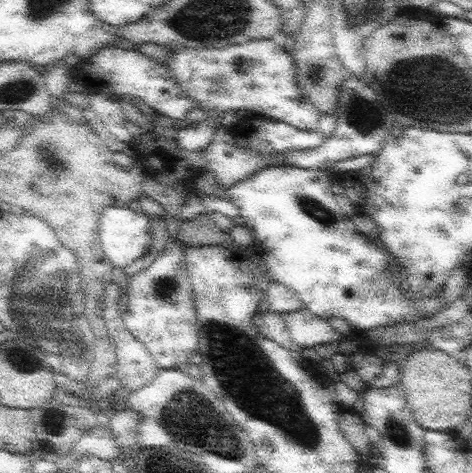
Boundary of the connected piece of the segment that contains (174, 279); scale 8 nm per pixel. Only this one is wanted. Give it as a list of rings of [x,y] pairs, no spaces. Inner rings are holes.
[[[169,238],[163,252],[151,262],[147,268],[139,270],[125,284],[127,294],[127,310],[123,312],[125,328],[137,338],[151,360],[161,370],[187,366],[193,354],[197,354],[199,338],[197,338],[197,308],[195,294],[191,286],[191,276],[185,264],[185,252],[181,242]]]

